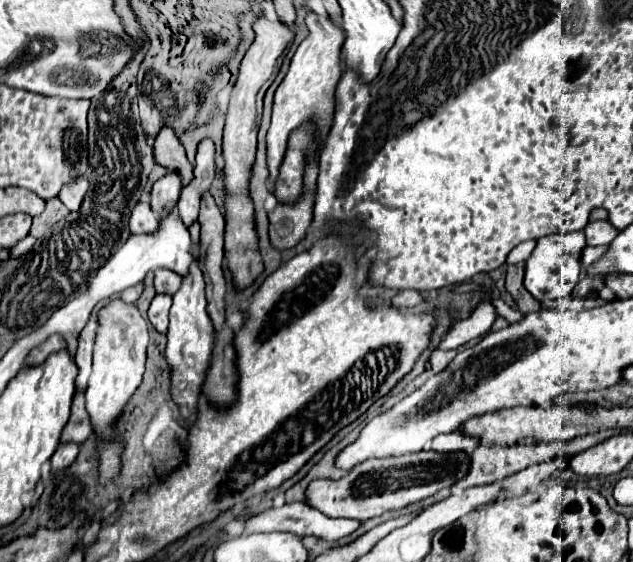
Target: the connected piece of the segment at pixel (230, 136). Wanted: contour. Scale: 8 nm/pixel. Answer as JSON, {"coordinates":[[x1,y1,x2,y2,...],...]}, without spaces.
{"coordinates":[[259,17,253,23,255,41,245,53,239,79,229,97,229,111,225,119,223,131,223,183,225,183,225,261,227,269,233,275,235,291,243,291,255,283,255,279,263,273,263,261,259,253,259,237,255,231,255,207,253,199,249,197,249,179,253,175,255,163,255,149,257,149,257,131,259,119,263,111,263,95,269,85,275,81,279,67,283,63,283,53,293,41,293,31,287,29,279,21,269,21,267,17]]}

